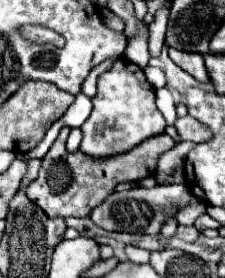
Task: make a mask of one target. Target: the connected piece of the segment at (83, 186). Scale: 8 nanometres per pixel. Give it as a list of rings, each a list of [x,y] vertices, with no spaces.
[[[63,126],[55,144],[49,148],[49,152],[43,158],[39,178],[31,182],[27,188],[29,200],[33,200],[49,218],[69,218],[69,216],[89,216],[95,206],[99,206],[109,194],[115,192],[117,184],[121,182],[139,182],[141,178],[153,176],[157,170],[157,162],[161,154],[171,150],[175,146],[173,138],[167,134],[153,136],[145,140],[143,144],[135,146],[131,152],[113,156],[113,158],[89,158],[81,152],[67,154],[65,142],[71,128]]]

